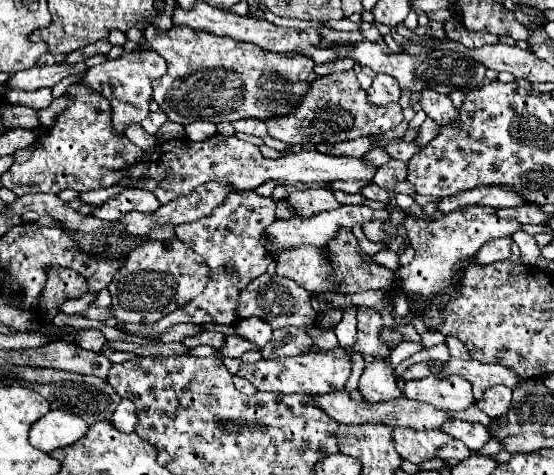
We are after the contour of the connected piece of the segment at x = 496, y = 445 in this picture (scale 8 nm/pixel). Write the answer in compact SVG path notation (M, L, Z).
M491 438L490 441L480 450L471 450L472 455L493 456L502 451L502 445L496 439Z

